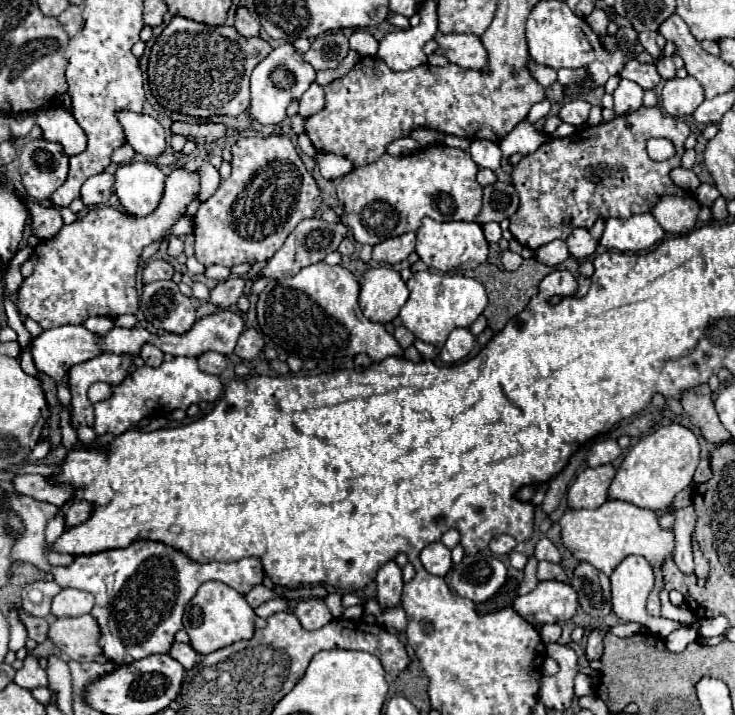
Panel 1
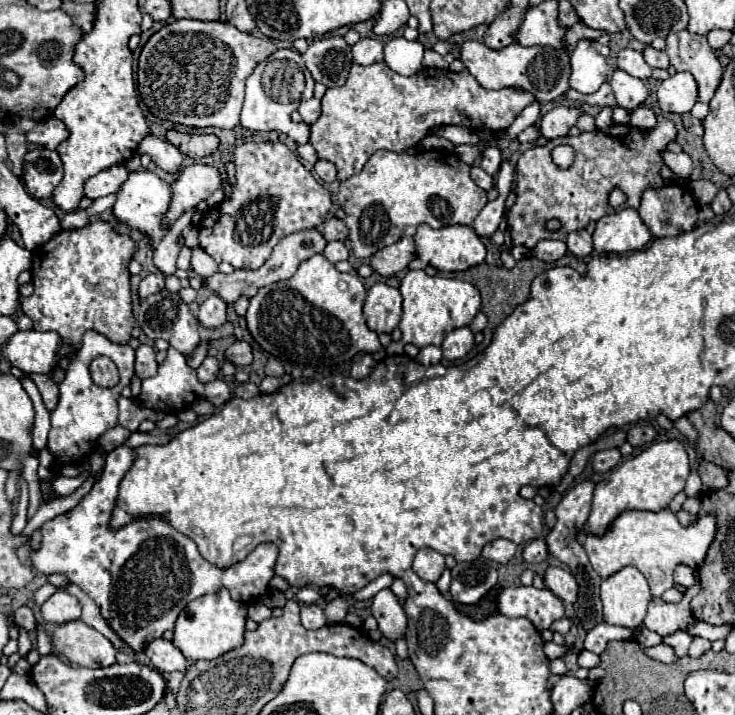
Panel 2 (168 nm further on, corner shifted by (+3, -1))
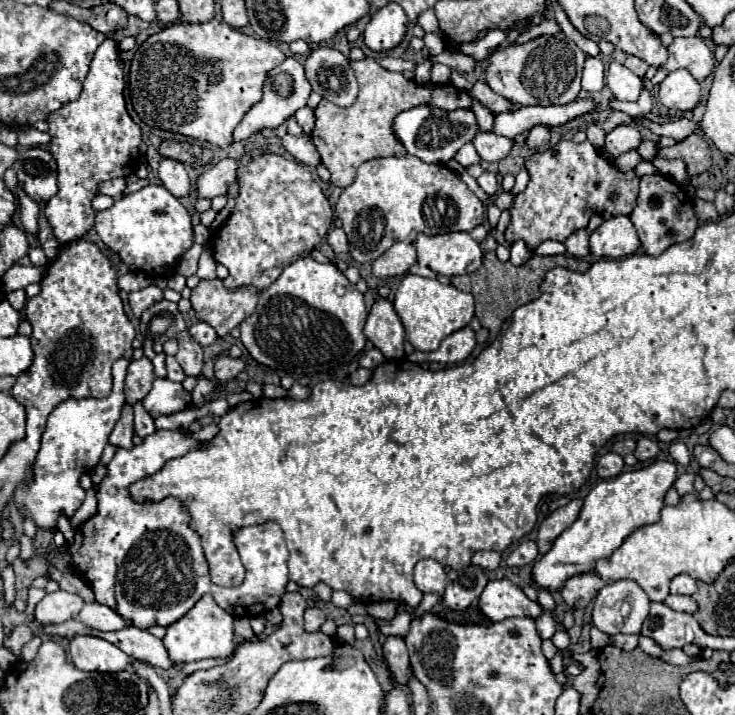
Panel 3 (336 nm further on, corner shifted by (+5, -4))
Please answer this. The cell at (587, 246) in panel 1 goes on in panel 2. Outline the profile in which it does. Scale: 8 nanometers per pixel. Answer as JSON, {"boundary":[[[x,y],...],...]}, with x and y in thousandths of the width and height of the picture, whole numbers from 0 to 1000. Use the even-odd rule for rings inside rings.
{"boundary":[[[781,323],[773,329],[770,334],[770,343],[773,343],[773,351],[784,359],[797,359],[805,354],[805,329],[800,323]]]}

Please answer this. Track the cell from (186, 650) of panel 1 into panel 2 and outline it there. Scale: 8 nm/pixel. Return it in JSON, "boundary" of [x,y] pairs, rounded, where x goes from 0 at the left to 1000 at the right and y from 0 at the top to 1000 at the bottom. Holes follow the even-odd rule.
{"boundary":[[[210,894],[199,910],[196,910],[207,930],[215,936],[215,938],[223,938],[223,941],[234,941],[234,938],[253,938],[253,919],[248,916],[248,910],[234,899],[234,897],[226,897],[226,894]]]}

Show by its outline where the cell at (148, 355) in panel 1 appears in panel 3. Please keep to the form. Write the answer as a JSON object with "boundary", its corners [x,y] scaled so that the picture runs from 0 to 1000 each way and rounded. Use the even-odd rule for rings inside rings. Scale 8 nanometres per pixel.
{"boundary":[[[196,498],[190,503],[180,503],[174,512],[174,523],[171,523],[171,537],[169,537],[169,548],[171,548],[171,562],[174,565],[185,565],[190,559],[199,557],[199,551],[204,548],[210,534],[210,517],[207,517],[207,506]]]}

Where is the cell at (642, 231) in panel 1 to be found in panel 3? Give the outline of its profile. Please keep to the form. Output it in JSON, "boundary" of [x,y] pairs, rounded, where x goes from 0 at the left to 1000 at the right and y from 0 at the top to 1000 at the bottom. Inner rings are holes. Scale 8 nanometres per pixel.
{"boundary":[[[835,302],[819,310],[803,327],[803,352],[816,361],[857,358],[871,347],[871,336],[863,313],[854,302]]]}

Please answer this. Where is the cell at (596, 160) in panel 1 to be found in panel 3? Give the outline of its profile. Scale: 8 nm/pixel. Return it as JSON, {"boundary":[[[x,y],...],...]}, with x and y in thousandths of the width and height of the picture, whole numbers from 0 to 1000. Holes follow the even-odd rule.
{"boundary":[[[762,196],[756,204],[743,207],[740,213],[729,213],[721,224],[716,224],[716,235],[721,241],[721,255],[716,260],[713,269],[707,269],[699,277],[699,285],[694,291],[697,308],[686,324],[691,341],[702,338],[702,336],[713,336],[716,344],[721,350],[727,350],[732,341],[737,341],[740,336],[759,336],[767,338],[778,324],[797,319],[800,308],[808,297],[833,297],[835,302],[841,299],[857,299],[863,285],[865,285],[865,274],[868,274],[868,246],[863,243],[863,238],[857,241],[844,241],[833,227],[827,227],[824,221],[819,221],[811,207],[797,196],[792,201],[784,201],[778,196]]]}

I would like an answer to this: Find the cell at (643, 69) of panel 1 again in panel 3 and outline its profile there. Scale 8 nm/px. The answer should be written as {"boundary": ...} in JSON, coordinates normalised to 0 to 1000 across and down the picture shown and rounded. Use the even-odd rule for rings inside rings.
{"boundary":[[[854,78],[852,87],[849,87],[849,92],[857,95],[857,98],[860,98],[865,106],[871,106],[871,109],[873,109],[873,106],[879,103],[879,98],[882,98],[882,90],[879,90],[873,81],[865,81],[865,78]]]}

